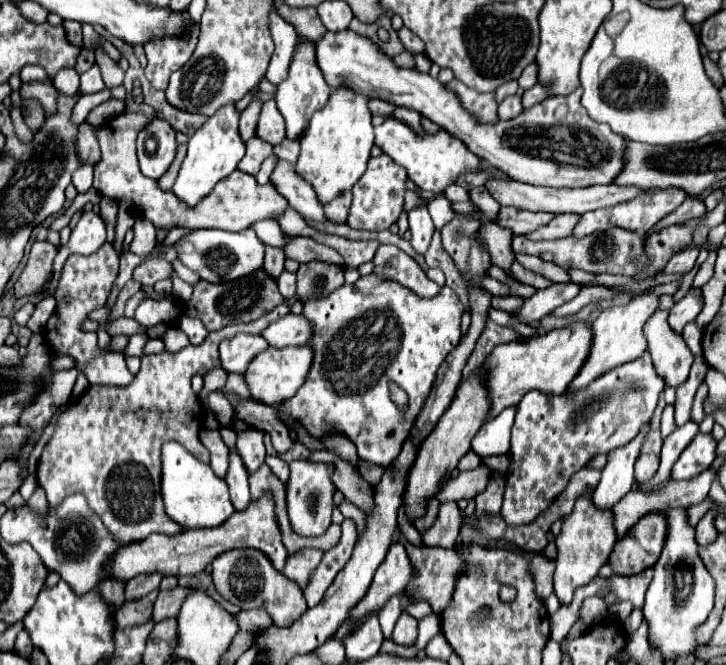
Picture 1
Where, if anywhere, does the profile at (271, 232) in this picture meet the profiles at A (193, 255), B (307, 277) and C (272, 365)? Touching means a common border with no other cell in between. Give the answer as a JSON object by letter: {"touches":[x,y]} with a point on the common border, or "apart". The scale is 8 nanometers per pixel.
{"A":{"touches":[257,236]},"B":"apart","C":"apart"}

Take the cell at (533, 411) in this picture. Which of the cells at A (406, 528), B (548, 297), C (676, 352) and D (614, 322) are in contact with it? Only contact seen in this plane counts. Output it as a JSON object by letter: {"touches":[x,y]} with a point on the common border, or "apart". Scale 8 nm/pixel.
{"A":"apart","B":"apart","C":{"touches":[655,368]},"D":{"touches":[607,371]}}

